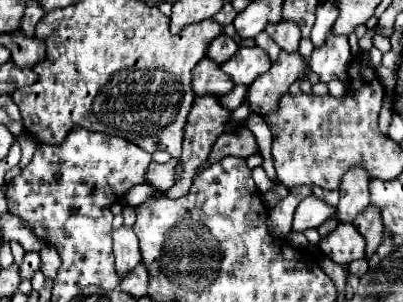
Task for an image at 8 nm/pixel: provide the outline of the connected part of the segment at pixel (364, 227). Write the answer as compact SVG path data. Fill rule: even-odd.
M369 204L369 208L363 210L361 216L353 220L353 224L367 240L367 258L369 258L377 250L377 246L381 244L381 238L383 238L383 222L379 216L379 208Z

